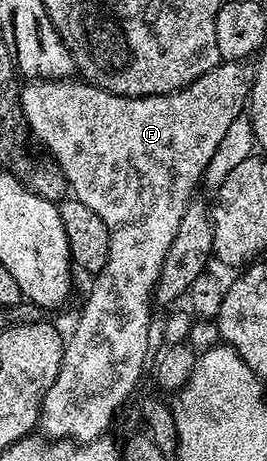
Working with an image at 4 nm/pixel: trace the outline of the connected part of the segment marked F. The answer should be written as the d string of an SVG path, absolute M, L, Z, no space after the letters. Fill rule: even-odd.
M222 61L220 65L207 71L207 75L199 75L187 87L183 87L174 93L164 93L163 95L151 95L150 97L124 97L115 95L111 91L101 89L97 85L90 85L84 79L33 79L22 84L19 89L19 104L21 106L21 117L29 124L29 129L49 148L48 156L56 161L63 171L68 188L72 196L78 201L87 203L103 223L107 223L107 235L109 236L109 254L107 255L107 267L99 271L92 278L93 286L89 289L89 298L85 301L85 306L81 309L81 318L77 321L77 326L73 329L73 334L68 334L65 342L65 354L63 363L59 367L59 375L55 375L55 383L47 391L47 395L41 400L41 415L39 418L39 429L46 438L68 439L78 443L95 441L106 432L105 429L113 421L113 416L117 413L117 408L128 399L133 393L133 388L137 385L137 380L141 377L141 372L147 369L145 356L147 355L147 333L151 324L149 317L149 305L154 300L154 289L160 277L160 271L165 261L168 259L168 252L171 251L172 241L179 231L180 220L183 219L184 212L187 211L190 201L194 200L197 184L202 184L205 176L205 169L211 163L211 155L215 155L215 150L219 148L219 143L223 143L223 135L227 135L231 123L246 112L249 103L249 90L251 88L251 73L245 70L246 66L240 61Z

